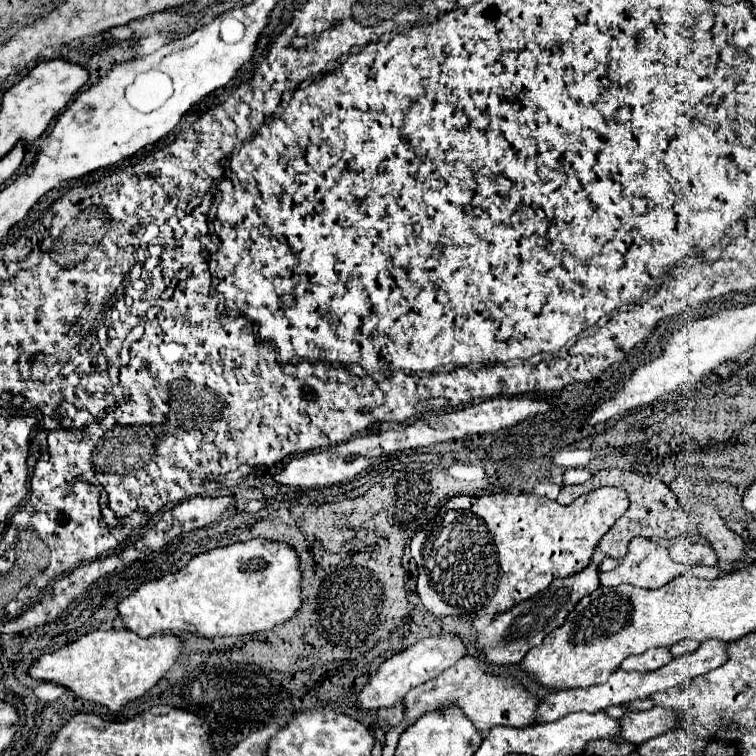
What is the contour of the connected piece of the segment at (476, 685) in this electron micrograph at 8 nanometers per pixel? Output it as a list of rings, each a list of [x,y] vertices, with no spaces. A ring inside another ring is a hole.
[[[465,655],[455,665],[445,669],[439,677],[415,687],[405,697],[407,717],[411,721],[417,721],[421,715],[435,711],[437,707],[445,707],[449,703],[455,703],[463,709],[463,713],[469,717],[469,721],[481,731],[487,733],[495,725],[505,727],[529,727],[537,721],[537,705],[539,699],[525,691],[525,687],[513,679],[511,675],[495,675],[491,673],[491,667],[481,661],[477,655]]]

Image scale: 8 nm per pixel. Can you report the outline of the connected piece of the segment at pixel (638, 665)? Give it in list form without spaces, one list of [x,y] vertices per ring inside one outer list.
[[[653,647],[641,655],[627,657],[625,663],[621,663],[621,669],[625,671],[655,671],[663,665],[667,665],[673,659],[667,647]]]

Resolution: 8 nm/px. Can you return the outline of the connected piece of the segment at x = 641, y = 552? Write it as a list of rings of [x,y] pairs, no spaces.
[[[633,539],[623,563],[609,573],[599,573],[599,577],[605,587],[627,583],[641,589],[659,589],[681,573],[687,573],[687,567],[671,561],[665,547],[649,539]]]

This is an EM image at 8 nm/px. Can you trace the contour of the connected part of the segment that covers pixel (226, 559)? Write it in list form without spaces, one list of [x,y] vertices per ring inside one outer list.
[[[251,539],[243,543],[233,543],[227,547],[217,547],[195,555],[183,569],[177,573],[165,575],[155,581],[147,581],[131,595],[123,597],[115,609],[125,625],[125,629],[151,637],[159,633],[187,631],[195,637],[225,637],[225,635],[249,635],[259,631],[269,631],[275,625],[291,619],[301,607],[301,571],[299,555],[287,543],[275,543],[265,539]]]

